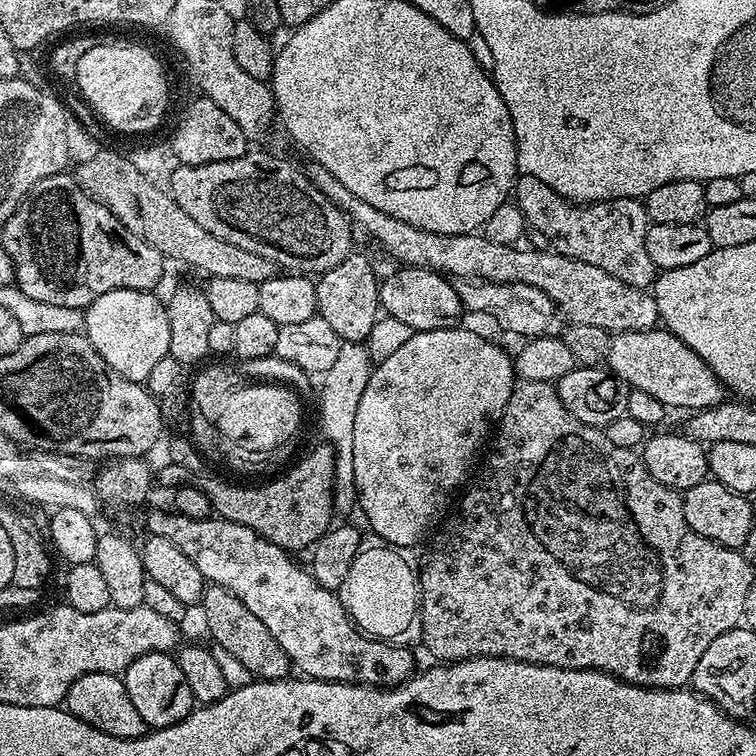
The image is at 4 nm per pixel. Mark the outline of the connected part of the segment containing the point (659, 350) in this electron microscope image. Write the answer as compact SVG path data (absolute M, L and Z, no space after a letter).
M657 326L645 332L617 332L611 337L607 367L618 378L628 383L629 389L646 390L653 398L658 398L665 409L688 408L699 410L713 408L725 399L726 389L720 379L686 346L673 332Z

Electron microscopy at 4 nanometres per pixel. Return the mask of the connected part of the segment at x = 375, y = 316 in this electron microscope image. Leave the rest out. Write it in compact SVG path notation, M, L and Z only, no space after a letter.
M347 256L338 266L319 273L316 280L316 311L338 334L342 342L359 344L367 341L370 330L382 315L380 307L380 280L372 264L364 256Z

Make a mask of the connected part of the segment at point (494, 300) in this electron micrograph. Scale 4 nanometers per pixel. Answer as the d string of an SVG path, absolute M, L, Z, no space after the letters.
M473 280L461 283L458 291L461 305L467 311L469 308L480 316L489 316L498 327L513 332L519 338L561 335L562 317L556 311L556 303L534 286L526 286L522 282L499 284L489 280Z

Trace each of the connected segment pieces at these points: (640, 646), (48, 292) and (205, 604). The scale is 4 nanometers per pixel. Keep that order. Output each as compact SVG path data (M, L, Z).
M546 382L517 383L506 402L506 410L495 425L494 439L491 444L492 453L489 454L484 469L480 473L477 471L475 473L475 476L477 475L476 481L474 481L474 476L471 483L463 489L463 492L465 491L464 497L461 498L456 513L445 522L444 529L433 538L432 545L429 546L428 553L424 556L424 561L421 564L419 561L418 564L418 629L420 628L421 634L424 635L424 644L428 647L429 654L433 656L433 661L451 662L453 660L469 660L475 656L506 656L510 660L558 666L559 668L595 668L602 672L608 672L611 676L618 676L621 680L627 680L629 684L637 684L643 688L685 687L691 681L694 666L698 666L698 658L702 658L706 646L710 646L710 642L714 642L714 638L718 638L718 634L726 634L726 630L737 627L743 621L746 590L750 590L750 582L754 578L754 569L746 562L743 551L727 548L710 538L702 538L702 534L690 530L690 526L686 522L681 493L662 486L662 482L658 482L658 478L654 478L650 474L650 470L646 470L639 451L614 446L614 442L610 442L610 438L606 438L603 428L595 428L586 422L578 422L578 418L574 418L574 414L570 414L570 410L566 410L566 406L562 406L562 398L558 398L555 384L547 384Z
M62 171L57 176L42 178L28 192L28 196L10 214L6 226L2 229L2 246L14 262L16 271L15 287L34 298L34 302L50 302L50 306L70 306L87 309L102 294L110 290L138 290L147 292L155 289L155 284L164 276L166 258L150 242L138 238L105 204L100 204L80 187L75 175Z
M208 584L199 607L204 608L204 624L212 635L211 643L226 650L231 657L238 658L252 677L258 680L282 680L293 671L292 659L286 654L286 650L282 650L282 646L278 646L278 642L274 642L274 634L270 634L270 630L262 626L262 621L250 614L250 610L246 610L246 606L238 602L234 594L230 594L230 590L217 584Z

